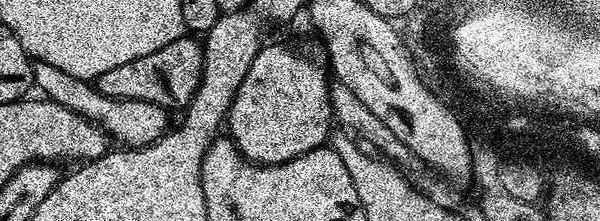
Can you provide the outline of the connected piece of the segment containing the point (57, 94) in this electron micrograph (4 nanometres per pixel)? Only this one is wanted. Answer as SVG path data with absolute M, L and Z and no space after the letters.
M33 61L33 83L42 98L67 107L67 111L75 111L88 121L96 121L110 138L117 140L116 144L130 149L142 149L165 136L170 128L170 114L155 103L143 103L135 99L111 99L98 92L96 86L79 79L75 75L67 75L67 71L59 71L59 67L51 67L51 63Z

